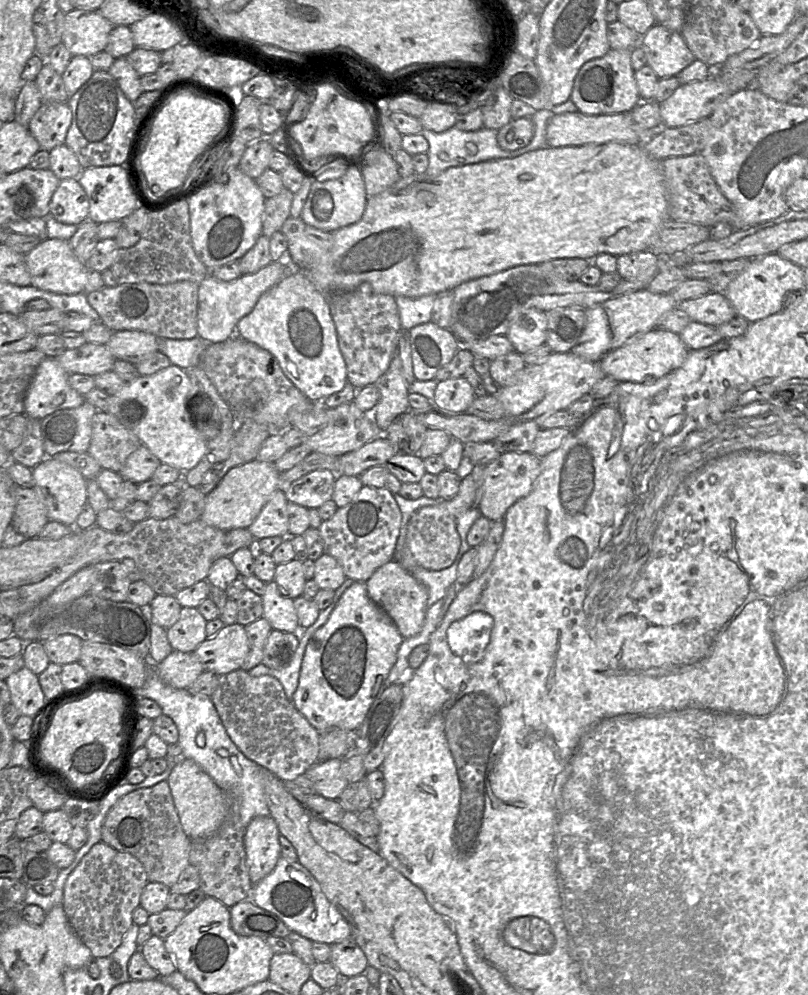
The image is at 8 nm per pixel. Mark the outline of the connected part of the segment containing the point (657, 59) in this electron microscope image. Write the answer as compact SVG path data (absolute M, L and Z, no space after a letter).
M656 23L641 36L638 46L643 49L647 65L654 70L659 79L677 76L696 59L682 34L669 30L662 24Z

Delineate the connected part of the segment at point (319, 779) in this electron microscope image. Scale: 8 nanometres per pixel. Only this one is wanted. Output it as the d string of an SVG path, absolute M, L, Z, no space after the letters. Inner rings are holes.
M340 759L316 762L304 774L313 782L316 794L327 799L338 799L349 785L342 772Z

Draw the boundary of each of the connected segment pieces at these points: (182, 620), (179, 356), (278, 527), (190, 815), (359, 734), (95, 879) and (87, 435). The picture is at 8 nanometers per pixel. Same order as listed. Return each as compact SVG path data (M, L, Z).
M182 607L179 620L167 629L173 650L194 652L207 639L207 623L198 608Z
M196 336L191 339L158 339L158 351L165 354L169 358L172 365L176 365L184 370L187 370L188 368L198 365L199 357L204 349L205 342L210 342L210 341L203 341L199 336Z
M283 489L275 491L248 528L256 540L267 537L288 536L287 500Z
M183 759L174 767L168 783L185 834L191 840L213 835L228 814L227 794L191 759Z
M402 683L389 685L376 697L355 732L355 748L362 755L367 773L378 769L384 761L384 744L396 723L402 701Z
M100 841L83 856L68 876L62 905L68 921L94 958L111 955L133 924L132 914L140 906L141 893L148 883L142 863Z
M85 401L77 408L57 410L43 418L41 420L41 433L46 457L53 457L66 451L87 452L91 440L91 421L96 412L96 407Z

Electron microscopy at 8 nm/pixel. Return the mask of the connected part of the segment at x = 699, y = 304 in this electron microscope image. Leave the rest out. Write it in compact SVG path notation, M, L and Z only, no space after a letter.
M710 292L695 299L685 300L678 304L691 319L717 327L736 316L736 312L723 293Z

